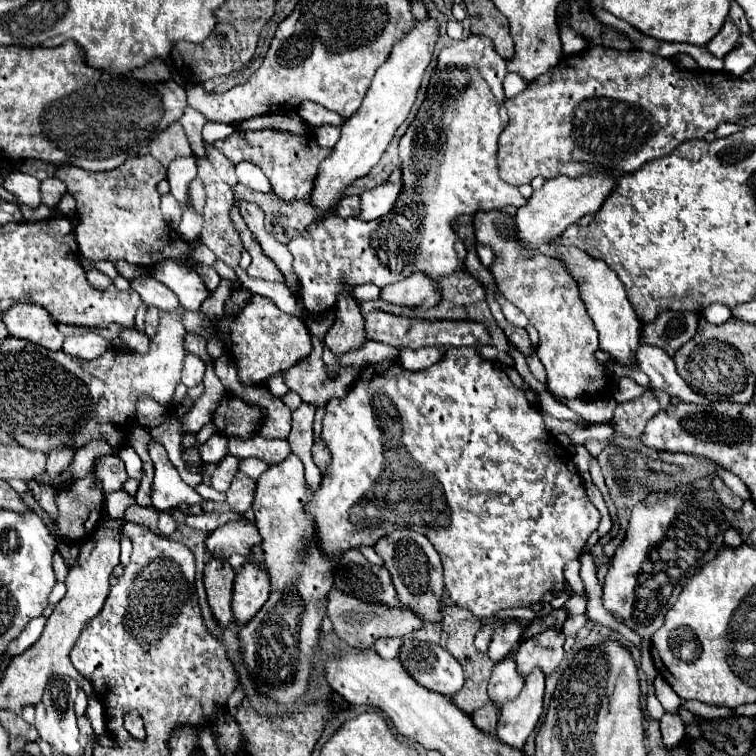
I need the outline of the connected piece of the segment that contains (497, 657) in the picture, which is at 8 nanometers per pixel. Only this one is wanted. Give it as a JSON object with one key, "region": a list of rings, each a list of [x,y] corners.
{"region":[[[508,621],[500,627],[496,627],[492,633],[490,649],[488,649],[490,659],[496,663],[508,659],[516,647],[516,643],[520,641],[520,637],[522,637],[522,627],[518,621]]]}

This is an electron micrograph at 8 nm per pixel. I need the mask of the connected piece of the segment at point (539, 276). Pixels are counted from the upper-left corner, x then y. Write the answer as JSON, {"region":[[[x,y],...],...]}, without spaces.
{"region":[[[494,211],[474,213],[474,233],[478,243],[490,245],[494,249],[494,261],[490,273],[502,295],[516,305],[538,329],[540,343],[536,347],[540,361],[548,373],[548,387],[556,397],[584,397],[600,395],[608,389],[608,377],[602,365],[594,357],[598,351],[598,331],[590,321],[582,299],[578,297],[578,285],[572,275],[564,269],[562,261],[552,255],[540,253],[538,249],[528,249],[522,245],[514,215]]]}

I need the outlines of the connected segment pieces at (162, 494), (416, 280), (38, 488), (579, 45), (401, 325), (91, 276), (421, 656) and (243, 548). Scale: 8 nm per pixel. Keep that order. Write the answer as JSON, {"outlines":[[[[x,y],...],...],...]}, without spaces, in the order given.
{"outlines":[[[[152,439],[148,443],[148,451],[156,467],[156,475],[152,483],[152,505],[156,509],[166,511],[166,509],[176,509],[180,503],[196,505],[202,501],[202,497],[180,479],[176,467],[166,455],[166,449],[158,441]]],[[[412,273],[402,281],[386,285],[380,297],[396,305],[410,307],[434,307],[442,299],[438,285],[434,285],[434,281],[426,277],[426,273]]],[[[30,479],[26,481],[28,485],[28,491],[34,495],[34,499],[40,503],[40,507],[52,517],[58,513],[58,507],[54,503],[54,497],[56,497],[56,489],[52,489],[52,485],[44,485],[44,483],[38,483],[36,479]]],[[[562,21],[562,27],[560,27],[560,39],[562,39],[562,47],[564,47],[564,55],[578,55],[586,49],[586,41],[580,39],[576,35],[574,29],[570,29],[564,21]]],[[[370,311],[364,315],[364,333],[366,339],[370,341],[380,341],[386,345],[392,345],[396,349],[418,349],[418,347],[464,347],[464,345],[494,345],[490,331],[482,327],[482,323],[474,321],[426,321],[426,319],[416,319],[416,317],[402,317],[402,315],[392,315],[384,311]]],[[[96,269],[86,272],[87,280],[94,288],[106,289],[113,281],[101,271]]],[[[406,637],[400,661],[408,673],[430,691],[452,697],[462,689],[462,667],[454,655],[440,645]]],[[[252,519],[228,521],[226,525],[212,531],[212,535],[206,539],[208,551],[218,559],[230,557],[234,553],[250,557],[252,547],[256,547],[260,543],[262,541],[258,537],[258,527],[254,525]]]]}

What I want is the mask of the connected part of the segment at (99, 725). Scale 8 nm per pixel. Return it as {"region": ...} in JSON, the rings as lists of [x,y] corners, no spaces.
{"region":[[[88,697],[88,709],[86,709],[86,715],[90,717],[92,721],[92,729],[94,733],[102,735],[106,731],[106,723],[104,723],[104,711],[102,711],[102,705],[98,699],[94,697]]]}

